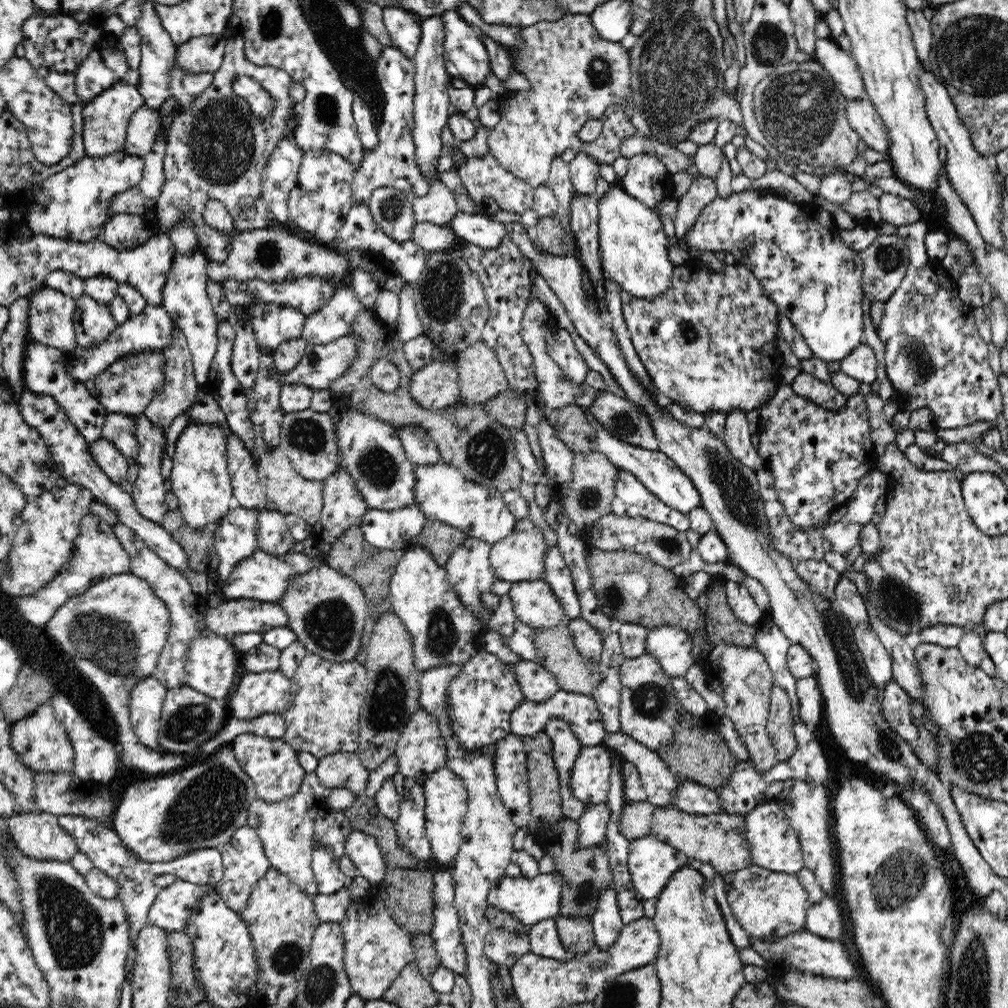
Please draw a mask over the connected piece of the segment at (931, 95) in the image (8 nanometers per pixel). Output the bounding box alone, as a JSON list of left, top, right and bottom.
[919,70,1005,252]

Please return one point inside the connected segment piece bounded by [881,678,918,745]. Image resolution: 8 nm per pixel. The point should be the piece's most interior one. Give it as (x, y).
(895, 704)

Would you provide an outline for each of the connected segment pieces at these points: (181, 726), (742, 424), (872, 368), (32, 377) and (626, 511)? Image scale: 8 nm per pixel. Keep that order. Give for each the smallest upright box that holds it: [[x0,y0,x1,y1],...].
[[159,684,229,755],[723,409,764,470],[840,342,877,385],[24,341,107,447],[610,469,690,531]]

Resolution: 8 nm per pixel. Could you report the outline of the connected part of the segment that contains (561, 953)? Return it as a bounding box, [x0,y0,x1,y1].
[529,920,574,962]

